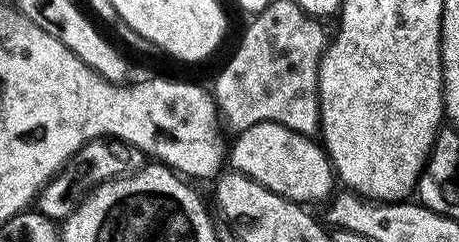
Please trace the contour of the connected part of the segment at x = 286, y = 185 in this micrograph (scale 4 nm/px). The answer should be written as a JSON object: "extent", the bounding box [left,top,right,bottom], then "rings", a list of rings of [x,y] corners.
{"extent":[228,123,336,205],"rings":[[[257,123],[237,132],[235,139],[238,140],[234,147],[232,143],[228,151],[231,168],[294,203],[311,205],[310,203],[318,203],[321,199],[326,201],[331,198],[336,187],[334,169],[325,150],[313,138],[296,133],[284,125]]]}

